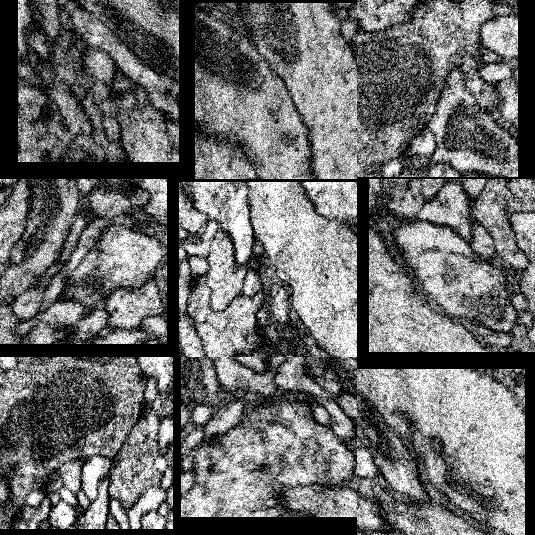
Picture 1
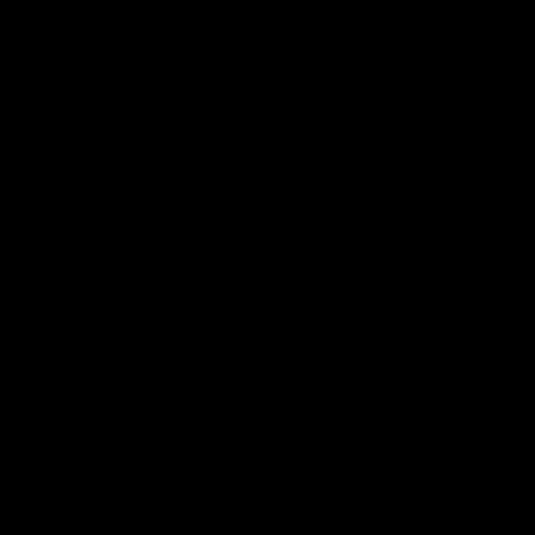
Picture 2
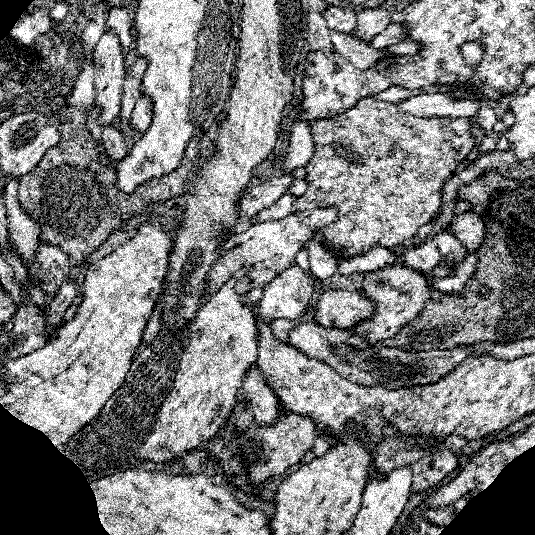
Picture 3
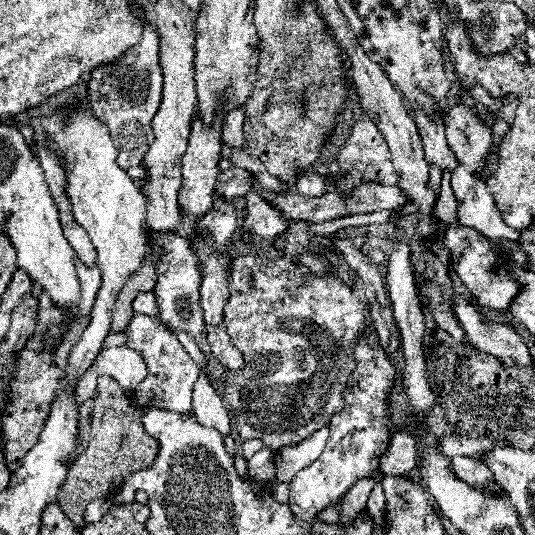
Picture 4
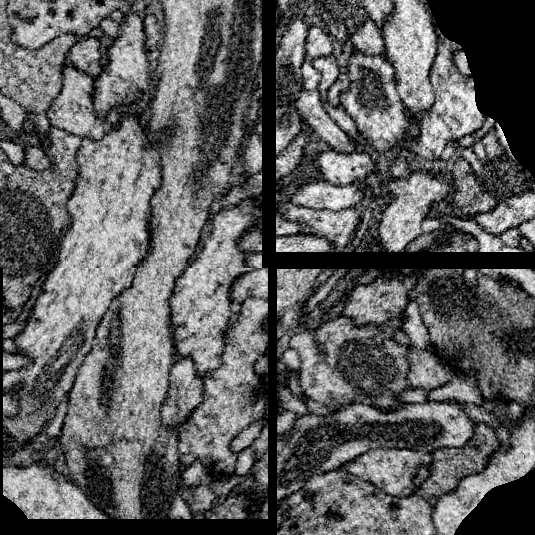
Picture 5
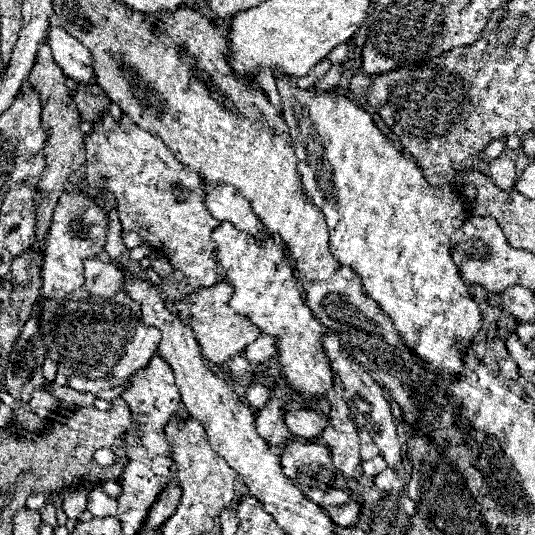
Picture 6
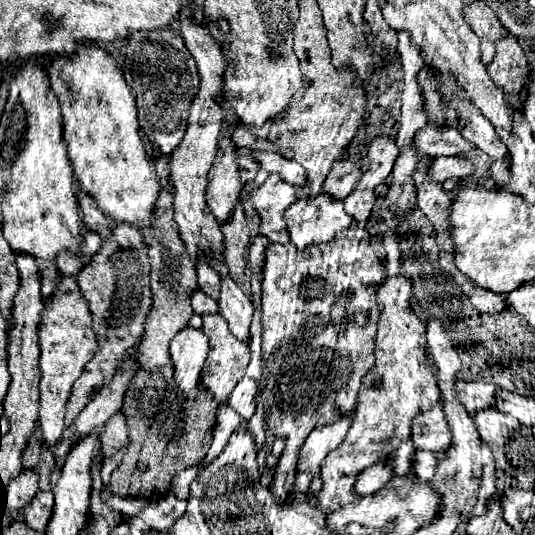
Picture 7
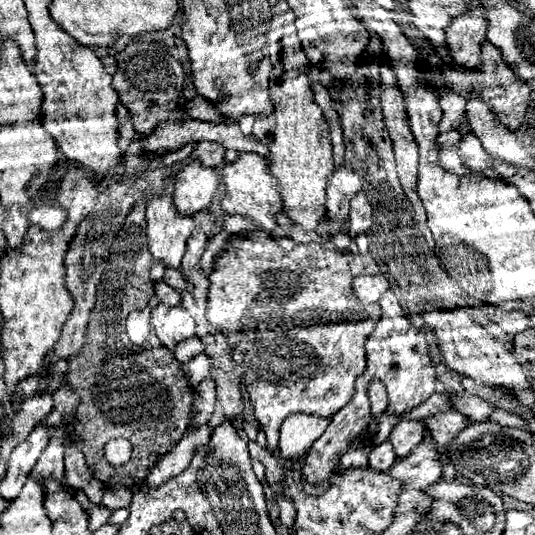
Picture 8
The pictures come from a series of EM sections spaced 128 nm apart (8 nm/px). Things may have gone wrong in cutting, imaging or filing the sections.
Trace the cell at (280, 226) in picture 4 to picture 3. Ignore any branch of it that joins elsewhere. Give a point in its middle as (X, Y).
(285, 296)

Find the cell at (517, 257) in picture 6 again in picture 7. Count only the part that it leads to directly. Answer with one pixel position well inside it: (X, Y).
(442, 169)

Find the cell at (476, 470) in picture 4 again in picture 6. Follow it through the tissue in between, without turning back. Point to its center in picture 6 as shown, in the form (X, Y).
(370, 448)

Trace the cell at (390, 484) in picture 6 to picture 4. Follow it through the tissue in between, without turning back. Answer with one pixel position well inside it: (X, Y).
(401, 458)

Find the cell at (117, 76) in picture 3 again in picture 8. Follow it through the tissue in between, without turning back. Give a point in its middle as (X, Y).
(496, 140)

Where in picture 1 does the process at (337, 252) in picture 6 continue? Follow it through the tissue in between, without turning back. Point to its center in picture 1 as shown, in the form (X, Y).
(291, 16)

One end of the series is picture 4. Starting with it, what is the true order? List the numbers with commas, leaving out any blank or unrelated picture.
4, 7, 8, 3, 1, 5, 6

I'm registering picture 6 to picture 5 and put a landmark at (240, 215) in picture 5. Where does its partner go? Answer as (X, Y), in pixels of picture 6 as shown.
(309, 338)

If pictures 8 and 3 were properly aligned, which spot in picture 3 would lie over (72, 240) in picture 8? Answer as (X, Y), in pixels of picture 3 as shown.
(432, 390)

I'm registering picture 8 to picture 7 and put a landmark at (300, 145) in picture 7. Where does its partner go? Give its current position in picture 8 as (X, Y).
(283, 124)

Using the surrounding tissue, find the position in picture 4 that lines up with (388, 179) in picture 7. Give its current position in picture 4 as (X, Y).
(361, 209)

